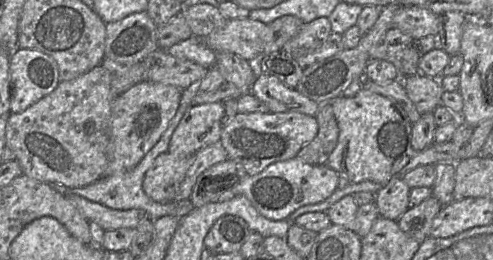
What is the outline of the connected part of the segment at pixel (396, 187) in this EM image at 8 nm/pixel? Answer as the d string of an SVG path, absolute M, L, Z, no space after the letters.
M393 178L375 194L379 215L397 221L409 208L410 187L402 178Z

